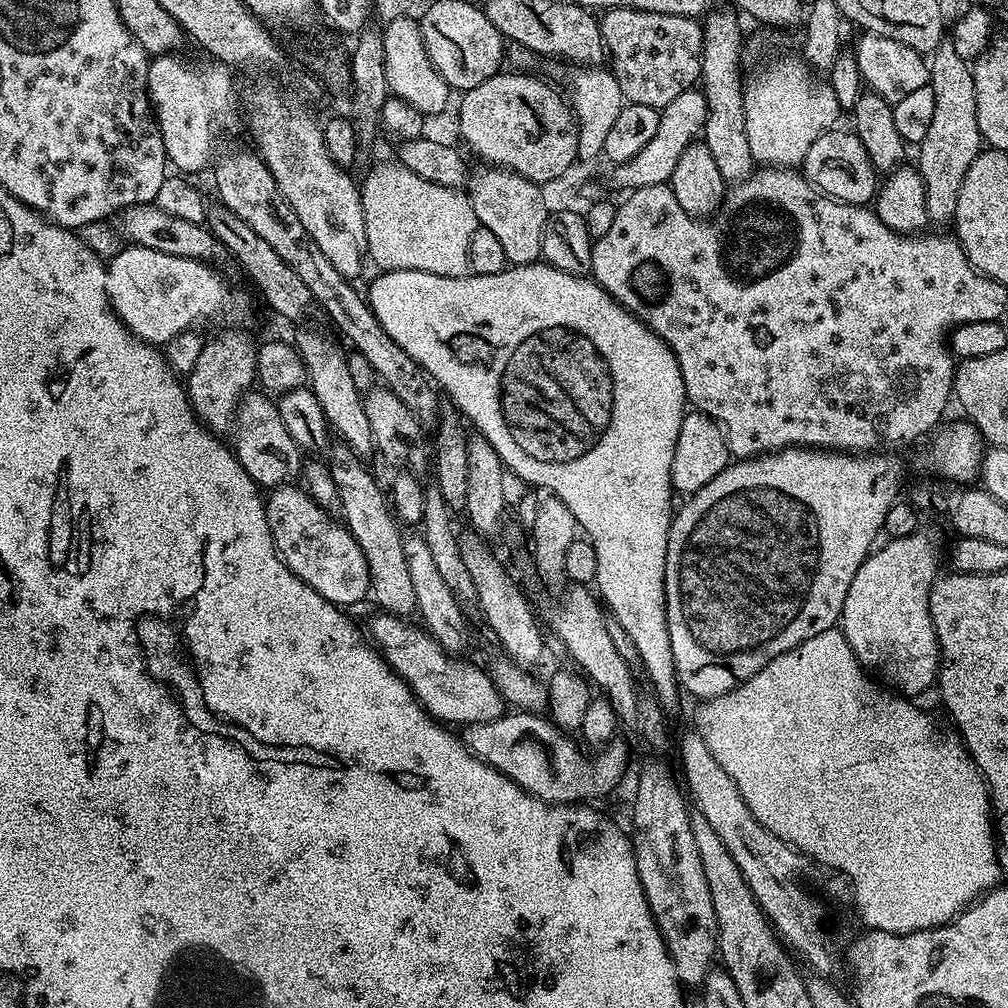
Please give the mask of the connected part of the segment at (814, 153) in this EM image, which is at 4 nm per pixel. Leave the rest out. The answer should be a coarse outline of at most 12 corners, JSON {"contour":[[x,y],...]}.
{"contour":[[829,130],[806,150],[813,188],[867,205],[876,167],[855,131]]}

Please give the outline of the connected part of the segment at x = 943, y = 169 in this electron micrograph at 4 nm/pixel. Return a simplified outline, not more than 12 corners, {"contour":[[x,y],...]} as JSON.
{"contour":[[931,52],[934,119],[918,146],[928,219],[955,221],[982,151],[972,64]]}

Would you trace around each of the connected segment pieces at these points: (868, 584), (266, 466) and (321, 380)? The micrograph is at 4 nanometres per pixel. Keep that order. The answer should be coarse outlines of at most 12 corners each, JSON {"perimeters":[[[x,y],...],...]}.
{"perimeters":[[[889,539],[854,574],[838,627],[908,698],[942,667],[928,613],[940,556]],[[267,395],[236,410],[234,455],[271,490],[301,475],[302,453]],[[312,328],[297,334],[329,429],[357,456],[373,455],[364,396],[345,349]]]}

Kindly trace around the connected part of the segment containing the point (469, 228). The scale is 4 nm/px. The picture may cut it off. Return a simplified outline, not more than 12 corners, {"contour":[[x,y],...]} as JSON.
{"contour":[[380,164],[359,185],[377,269],[467,276],[463,191]]}

